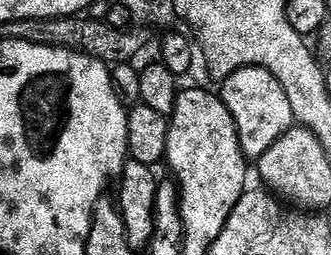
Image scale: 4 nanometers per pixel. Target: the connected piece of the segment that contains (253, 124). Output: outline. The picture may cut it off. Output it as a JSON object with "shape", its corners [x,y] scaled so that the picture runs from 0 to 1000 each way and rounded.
{"shape":[[[743,259],[719,271],[674,318],[665,353],[674,400],[716,486],[728,537],[749,541],[770,525],[795,576],[816,573],[846,529],[885,498],[888,459],[870,392],[867,341],[792,259]]]}

